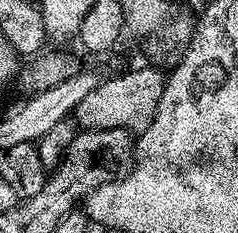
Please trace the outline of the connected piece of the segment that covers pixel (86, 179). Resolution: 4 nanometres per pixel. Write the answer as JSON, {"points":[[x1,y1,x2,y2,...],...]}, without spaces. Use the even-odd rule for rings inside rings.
{"points":[[86,128,78,131,74,140,66,148,62,160,56,166,56,173,63,182,65,200,69,206,82,199,101,184,108,184,129,171,133,166,135,136,126,128,111,130,91,130]]}

